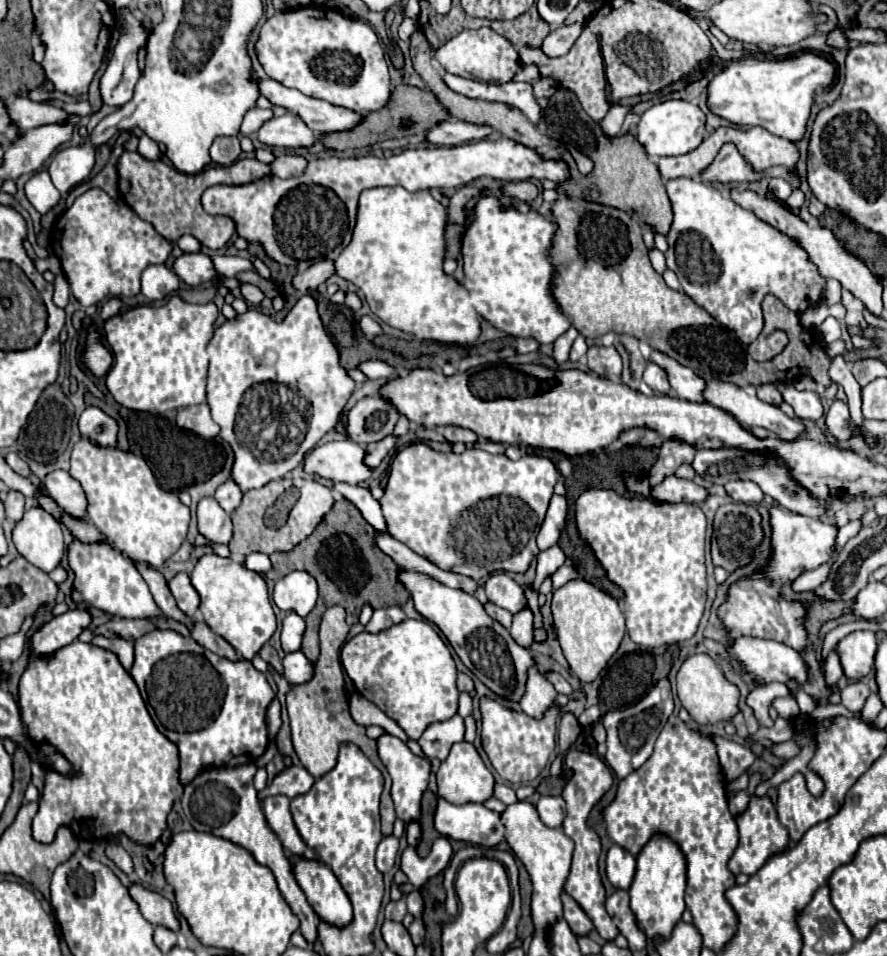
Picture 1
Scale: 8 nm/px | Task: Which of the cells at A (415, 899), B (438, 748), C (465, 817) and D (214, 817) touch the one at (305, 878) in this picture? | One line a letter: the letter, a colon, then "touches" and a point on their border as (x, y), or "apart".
A: apart
B: apart
C: apart
D: touches (303, 892)

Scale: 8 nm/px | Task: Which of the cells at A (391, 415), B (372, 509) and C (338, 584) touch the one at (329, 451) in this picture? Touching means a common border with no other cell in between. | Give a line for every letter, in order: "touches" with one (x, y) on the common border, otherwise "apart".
A: touches (354, 441)
B: touches (346, 482)
C: apart

